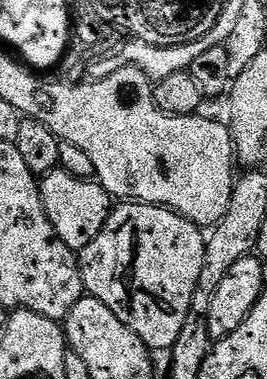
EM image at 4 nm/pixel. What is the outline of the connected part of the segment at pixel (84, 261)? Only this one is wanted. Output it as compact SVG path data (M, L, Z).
M118 203L103 230L99 230L99 238L95 238L91 246L80 249L79 263L86 293L103 302L123 326L135 330L149 349L168 350L175 338L179 338L183 322L187 322L187 310L191 310L191 298L199 282L199 273L203 271L206 239L206 233L198 224L183 218L172 208L162 208L160 204Z

